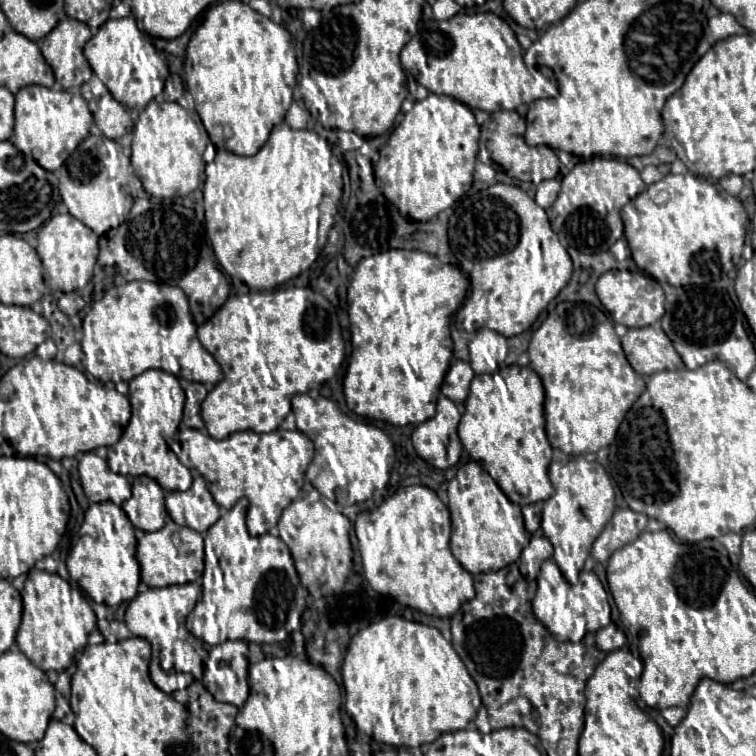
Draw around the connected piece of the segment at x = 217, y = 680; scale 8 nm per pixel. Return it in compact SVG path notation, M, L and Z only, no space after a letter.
M226 640L211 646L208 660L204 662L204 686L218 702L228 702L238 708L248 698L248 653L249 642L244 640Z

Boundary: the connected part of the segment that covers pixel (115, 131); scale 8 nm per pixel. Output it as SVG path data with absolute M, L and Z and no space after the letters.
M104 94L98 100L94 120L96 120L96 126L102 130L102 134L110 140L118 140L128 130L132 130L132 118L128 110L120 102L116 102L112 94Z

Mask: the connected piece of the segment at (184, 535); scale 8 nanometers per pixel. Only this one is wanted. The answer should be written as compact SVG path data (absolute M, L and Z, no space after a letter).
M168 520L166 526L158 532L138 534L138 562L140 562L140 576L146 586L164 588L164 586L172 586L172 584L194 582L204 572L202 534Z

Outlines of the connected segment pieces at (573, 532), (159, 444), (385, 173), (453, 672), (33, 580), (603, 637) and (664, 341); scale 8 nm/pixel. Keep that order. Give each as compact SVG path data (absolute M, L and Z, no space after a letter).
M576 456L568 462L552 462L548 476L556 492L544 502L542 532L554 546L554 560L564 578L570 584L576 584L578 574L590 556L592 542L614 514L614 488L602 464L588 462L584 456Z
M146 370L146 374L130 380L128 398L132 404L132 418L120 440L108 448L109 468L129 477L154 478L164 490L188 490L192 486L192 474L168 448L168 441L174 437L182 420L186 400L178 378L164 370Z
M428 94L428 98L416 102L402 124L394 128L388 144L380 152L376 184L380 192L398 206L404 218L428 222L442 210L451 208L470 190L478 138L480 126L466 104L450 96Z
M395 615L372 622L350 640L342 664L342 684L346 690L344 707L356 728L372 739L374 736L374 741L390 746L414 748L434 742L438 734L464 730L482 706L476 682L440 630Z
M32 568L28 572L24 590L22 590L24 614L22 624L16 636L16 644L40 670L66 670L74 654L82 650L88 642L88 636L96 630L96 614L80 590L58 574L48 574L44 570Z
M609 624L606 628L600 628L596 632L596 648L602 652L612 652L618 650L626 644L626 636L615 624Z
M660 326L630 328L622 336L622 348L632 368L642 376L684 368L678 352Z

